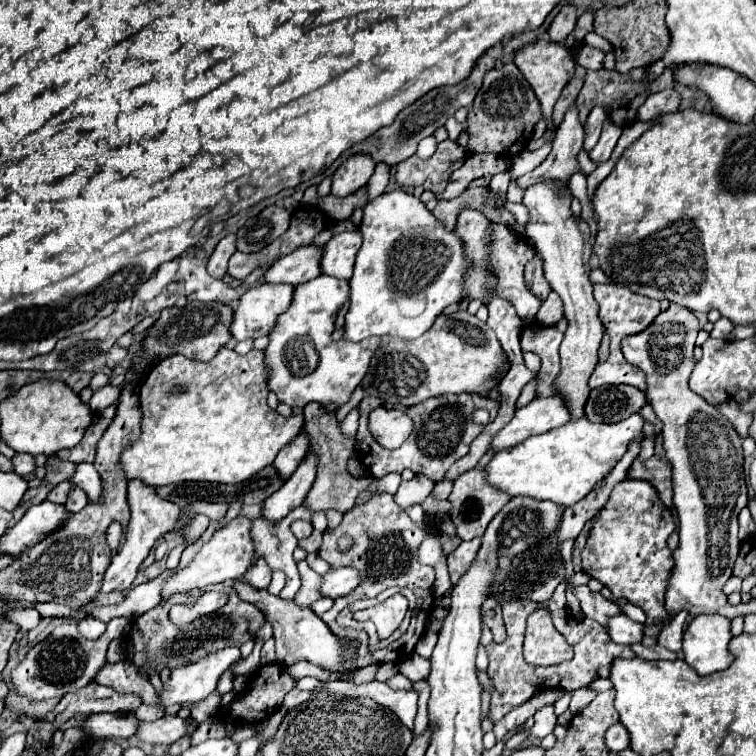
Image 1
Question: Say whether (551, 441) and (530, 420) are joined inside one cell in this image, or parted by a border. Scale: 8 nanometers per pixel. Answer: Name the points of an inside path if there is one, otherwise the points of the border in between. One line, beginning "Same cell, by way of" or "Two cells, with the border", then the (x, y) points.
Two cells, with the border (495, 453), (515, 446), (515, 444), (523, 442), (530, 436), (543, 434), (554, 428), (559, 428), (573, 419)

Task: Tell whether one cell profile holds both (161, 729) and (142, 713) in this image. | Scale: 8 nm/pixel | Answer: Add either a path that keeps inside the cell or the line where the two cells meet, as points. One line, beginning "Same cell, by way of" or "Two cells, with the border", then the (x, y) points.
Two cells, with the border (139, 721), (155, 722), (156, 720), (163, 718), (165, 715)

